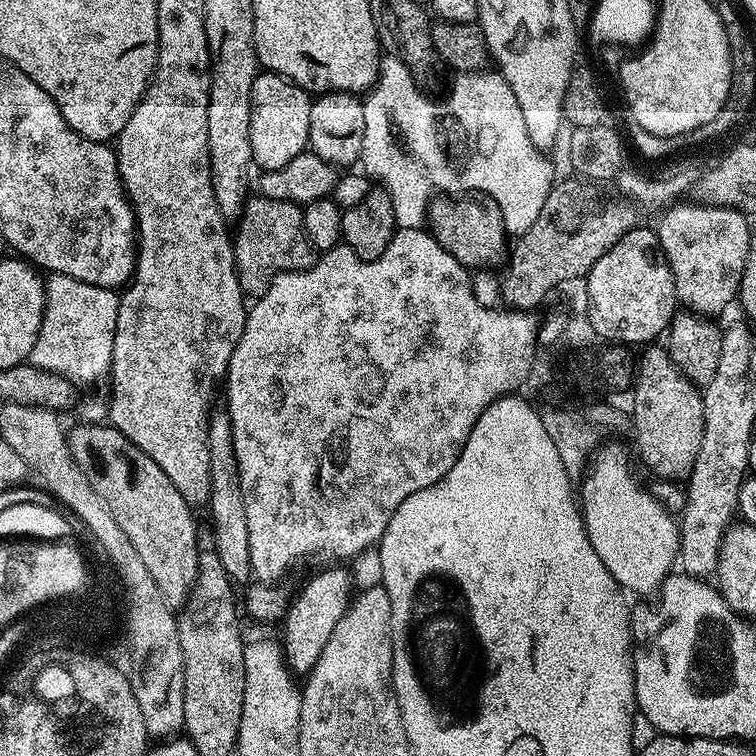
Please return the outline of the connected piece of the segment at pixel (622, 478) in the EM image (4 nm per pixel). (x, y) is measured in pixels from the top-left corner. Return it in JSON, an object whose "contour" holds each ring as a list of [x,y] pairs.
{"contour":[[[605,443],[603,447],[599,449],[591,457],[590,467],[587,469],[586,475],[583,477],[582,483],[578,488],[578,503],[580,505],[580,515],[584,517],[584,525],[586,526],[586,534],[590,538],[590,546],[594,546],[594,554],[598,554],[598,558],[602,558],[602,566],[606,566],[606,570],[610,570],[610,574],[616,579],[617,584],[621,589],[627,590],[629,593],[637,592],[640,598],[648,598],[651,594],[659,593],[660,588],[664,585],[665,580],[668,579],[670,573],[673,571],[674,565],[677,563],[680,554],[680,530],[677,521],[674,516],[671,516],[646,489],[640,488],[640,480],[636,476],[631,476],[628,473],[628,452],[620,444],[608,444]]]}

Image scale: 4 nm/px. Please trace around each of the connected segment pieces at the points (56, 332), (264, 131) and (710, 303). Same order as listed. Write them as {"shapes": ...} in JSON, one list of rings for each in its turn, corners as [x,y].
{"shapes":[[[[51,273],[45,279],[42,326],[31,350],[29,363],[59,374],[71,383],[92,384],[111,371],[114,334],[117,330],[119,295],[68,275]]],[[[267,70],[261,71],[252,87],[252,117],[250,118],[250,146],[252,159],[257,169],[269,172],[278,170],[290,162],[290,158],[298,158],[308,148],[308,131],[310,130],[310,106],[313,97],[305,89],[293,84],[286,76]]],[[[676,202],[671,205],[663,213],[665,215],[660,220],[660,225],[655,225],[654,231],[656,233],[656,237],[660,240],[660,245],[662,246],[662,250],[666,254],[666,258],[668,259],[668,265],[670,266],[670,270],[672,271],[672,277],[674,278],[674,286],[676,287],[676,298],[677,301],[681,305],[684,304],[689,313],[699,314],[705,318],[715,317],[715,312],[720,312],[724,307],[727,306],[728,303],[735,301],[737,299],[740,283],[742,282],[742,274],[744,273],[744,259],[746,258],[746,254],[748,253],[748,237],[750,235],[750,229],[748,229],[748,220],[749,217],[745,215],[745,213],[739,212],[738,210],[734,210],[733,208],[723,208],[722,206],[714,206],[713,204],[702,204],[699,202],[687,202],[688,204],[684,204],[685,202]]]]}

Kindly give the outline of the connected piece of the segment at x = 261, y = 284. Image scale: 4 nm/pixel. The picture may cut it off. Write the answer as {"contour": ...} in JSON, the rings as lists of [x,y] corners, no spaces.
{"contour":[[[259,194],[244,203],[244,212],[234,228],[234,251],[236,277],[240,280],[240,289],[248,298],[266,294],[272,279],[280,273],[307,272],[318,259],[316,249],[304,233],[301,205]]]}

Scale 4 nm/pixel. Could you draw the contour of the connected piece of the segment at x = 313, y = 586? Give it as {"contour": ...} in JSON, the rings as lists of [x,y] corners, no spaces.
{"contour":[[[344,566],[325,568],[328,568],[325,572],[310,577],[308,585],[293,600],[291,597],[282,621],[284,660],[288,663],[289,672],[300,678],[307,677],[308,672],[318,662],[318,656],[322,654],[326,642],[330,642],[330,634],[334,634],[334,626],[342,622],[342,614],[346,614],[354,599],[353,573]]]}

